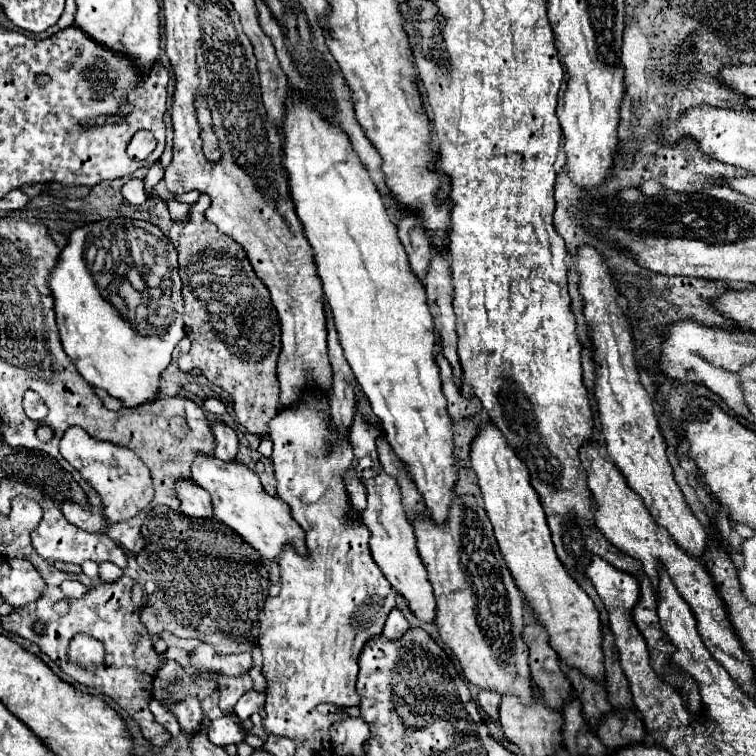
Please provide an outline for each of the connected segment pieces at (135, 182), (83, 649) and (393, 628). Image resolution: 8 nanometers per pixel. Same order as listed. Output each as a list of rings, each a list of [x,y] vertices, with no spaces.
[[[130,179],[130,181],[122,187],[122,195],[124,195],[124,199],[126,199],[128,203],[132,203],[132,205],[142,205],[142,203],[148,199],[146,193],[144,193],[144,185],[142,185],[140,179]]]
[[[76,635],[70,641],[68,659],[84,669],[94,669],[104,663],[104,647],[100,641],[88,635]]]
[[[394,607],[394,609],[388,613],[388,619],[386,619],[386,623],[384,623],[384,631],[382,631],[382,633],[384,633],[384,637],[388,637],[388,639],[398,639],[408,627],[410,627],[410,625],[408,625],[404,613],[402,613],[398,607]]]

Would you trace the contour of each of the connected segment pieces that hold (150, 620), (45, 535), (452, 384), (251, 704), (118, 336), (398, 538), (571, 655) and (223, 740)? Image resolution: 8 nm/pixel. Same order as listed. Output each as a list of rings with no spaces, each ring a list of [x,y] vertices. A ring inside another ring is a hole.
[[[162,509],[154,513],[156,517],[152,527],[142,529],[146,545],[136,557],[138,565],[160,581],[156,593],[162,601],[144,607],[140,615],[148,633],[170,631],[178,637],[200,639],[220,655],[258,647],[258,613],[264,609],[272,581],[256,549],[216,519],[196,519],[174,509]]]
[[[42,497],[36,499],[40,503],[40,507],[44,507],[44,517],[40,521],[40,525],[36,527],[36,533],[32,535],[32,543],[36,547],[36,551],[44,557],[44,559],[54,559],[54,561],[68,561],[68,563],[82,563],[86,559],[102,563],[102,561],[112,561],[120,568],[124,569],[127,566],[128,555],[118,543],[114,543],[108,535],[102,533],[88,533],[82,531],[78,527],[74,527],[72,523],[68,523],[68,519],[62,515],[60,507],[54,501],[46,501]]]
[[[436,341],[436,363],[440,367],[440,377],[442,377],[442,391],[448,399],[448,413],[452,419],[462,419],[468,415],[478,415],[482,411],[482,403],[478,403],[478,399],[474,397],[466,397],[462,393],[462,385],[456,385],[454,373],[452,373],[452,365],[448,363],[448,359],[442,355],[440,343]]]
[[[268,685],[264,687],[264,691],[256,691],[256,689],[250,689],[246,691],[240,701],[236,703],[236,715],[238,719],[250,719],[254,713],[258,713],[264,703],[266,703],[266,697],[268,697]]]
[[[102,219],[98,223],[76,227],[74,231],[70,231],[64,249],[60,251],[58,261],[50,271],[48,289],[54,297],[54,313],[62,347],[80,375],[92,387],[102,387],[112,397],[122,399],[126,407],[136,407],[144,401],[154,399],[154,393],[160,387],[160,373],[168,367],[176,343],[186,333],[182,323],[182,301],[180,309],[174,309],[174,313],[162,313],[164,319],[160,321],[160,327],[156,325],[154,333],[142,335],[116,311],[114,305],[110,305],[110,301],[100,295],[88,269],[90,259],[94,259],[98,247],[118,247],[114,243],[124,243],[124,233],[128,233],[128,227],[130,233],[146,231],[152,237],[164,235],[160,229],[156,233],[156,227],[152,227],[150,223],[134,219]]]
[[[382,471],[374,479],[364,481],[364,487],[368,491],[368,507],[362,517],[364,517],[364,523],[368,523],[368,529],[372,533],[370,551],[372,551],[376,565],[382,569],[382,573],[386,575],[390,585],[406,597],[410,609],[414,611],[414,615],[418,619],[434,621],[436,603],[434,603],[434,595],[432,595],[432,583],[428,581],[426,569],[418,557],[414,529],[404,513],[398,481]]]
[[[492,421],[478,423],[478,433],[470,443],[470,467],[478,477],[484,509],[488,511],[506,565],[518,589],[524,593],[526,603],[540,615],[540,621],[544,621],[552,647],[570,667],[578,667],[592,679],[604,679],[598,609],[558,559],[546,513],[530,483],[530,471]]]
[[[220,717],[220,719],[214,719],[208,727],[208,739],[214,743],[214,745],[230,745],[230,743],[242,743],[244,741],[244,731],[238,723],[234,723],[230,717]]]

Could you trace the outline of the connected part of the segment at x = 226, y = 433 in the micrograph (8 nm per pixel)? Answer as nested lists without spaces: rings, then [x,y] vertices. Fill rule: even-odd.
[[[212,421],[210,423],[210,429],[212,429],[212,435],[214,435],[214,441],[216,441],[216,449],[214,449],[214,455],[218,459],[234,459],[236,457],[236,451],[238,451],[238,437],[236,437],[236,431],[232,427],[228,427],[226,423],[222,421]]]

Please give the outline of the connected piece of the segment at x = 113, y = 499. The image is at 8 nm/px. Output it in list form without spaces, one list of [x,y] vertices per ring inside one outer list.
[[[70,427],[60,441],[60,453],[100,493],[104,503],[106,523],[131,519],[134,515],[138,515],[154,497],[150,471],[130,449],[124,449],[110,441],[100,441],[84,433],[82,427]]]

